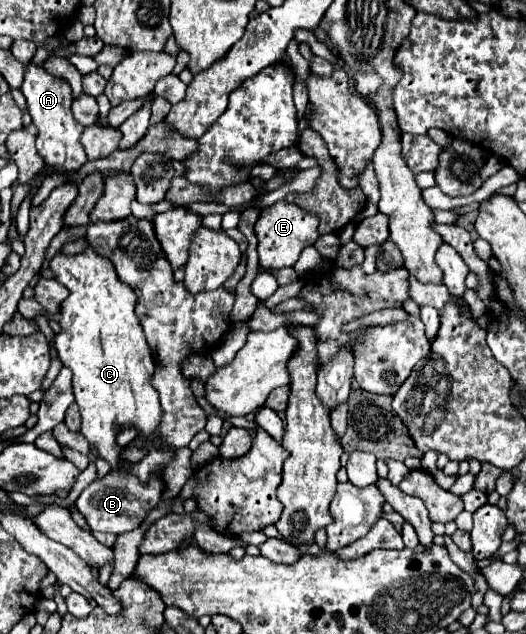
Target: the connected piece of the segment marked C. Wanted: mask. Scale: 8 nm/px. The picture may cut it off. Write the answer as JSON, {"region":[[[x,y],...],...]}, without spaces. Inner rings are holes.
{"region":[[[88,242],[80,254],[70,256],[58,252],[50,260],[50,270],[56,274],[54,280],[70,290],[58,312],[60,334],[56,336],[56,350],[62,364],[74,374],[72,388],[82,414],[82,436],[96,448],[102,460],[112,468],[136,476],[142,486],[146,486],[150,478],[164,480],[164,468],[174,460],[176,450],[172,446],[162,446],[160,436],[148,440],[148,436],[158,432],[164,412],[158,392],[150,384],[154,360],[134,312],[138,302],[134,288],[122,282],[114,264],[106,256],[100,256]],[[124,424],[136,430],[138,440],[146,440],[148,454],[140,462],[126,462],[122,458],[126,446],[120,446],[116,438],[124,430]]]}

